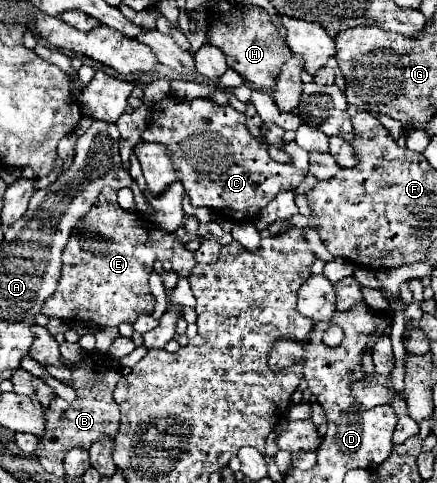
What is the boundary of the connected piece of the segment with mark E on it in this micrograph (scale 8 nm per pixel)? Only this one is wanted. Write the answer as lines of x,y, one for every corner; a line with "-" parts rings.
101,189
101,197
97,197
91,211
72,233
63,249
63,271
57,291
41,307
41,313
47,317
59,317
63,321
75,321
77,317
97,327
119,327
125,321
133,323
141,313
151,315
155,309
155,297
147,283
155,261
163,263
169,259
171,271
179,277
189,277
197,265
194,252
185,243
161,233
157,225
149,225
147,217
141,215
139,223
137,215
121,209
115,189

